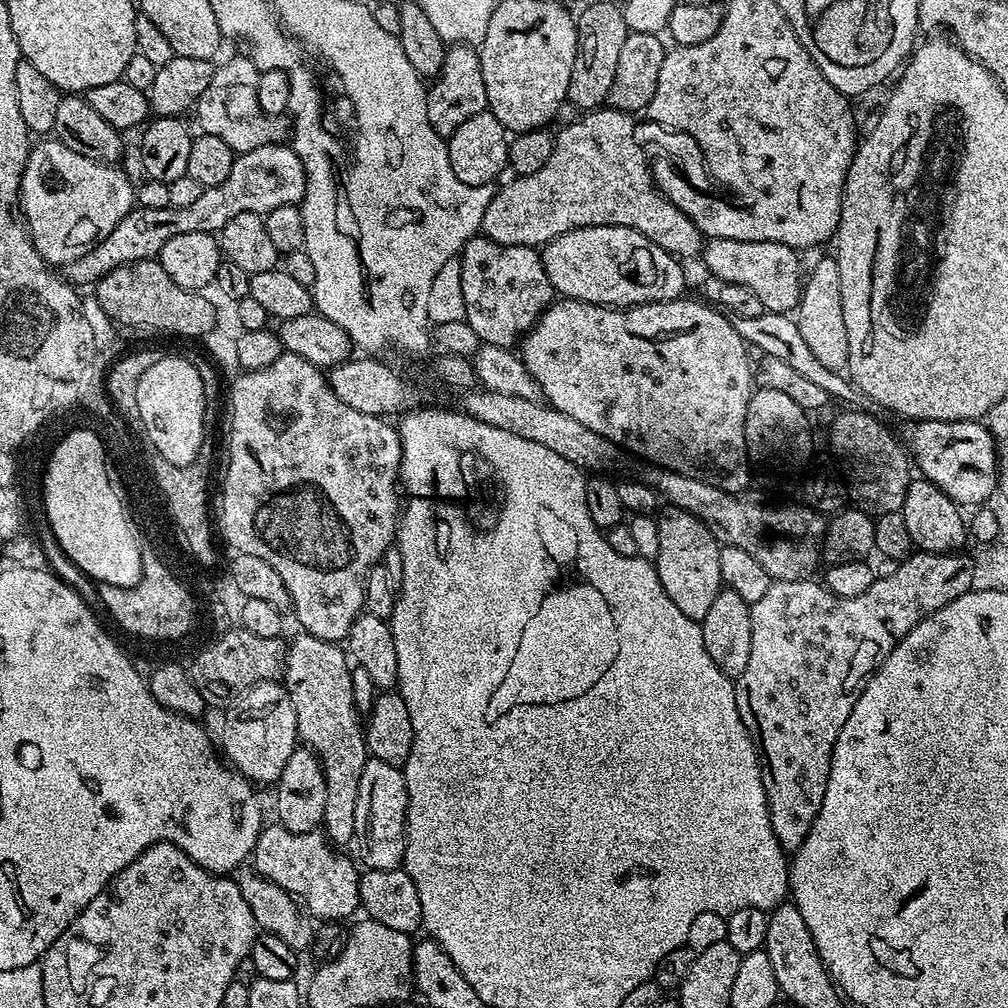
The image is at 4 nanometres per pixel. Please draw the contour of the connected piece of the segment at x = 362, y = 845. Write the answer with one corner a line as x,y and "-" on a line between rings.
370,758
359,779
358,803
355,811
356,853
366,869
388,870
399,867
405,854
408,791
403,771
380,759

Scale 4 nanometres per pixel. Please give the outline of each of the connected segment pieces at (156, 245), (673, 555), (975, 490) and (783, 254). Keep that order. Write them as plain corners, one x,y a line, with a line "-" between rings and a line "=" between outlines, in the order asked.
287,143
267,144
246,150
239,153
234,166
230,166
226,182
205,188
192,205
162,210
133,207
104,240
97,241
91,250
82,254
82,258
66,265
67,279
76,286
92,286
111,268
159,257
162,246
166,246
166,242
170,242
170,238
175,238
177,234
219,234
222,226
226,226
226,222
230,222
230,218
235,218
237,214
249,212
264,217
270,210
278,210
278,206
299,205
304,199
307,181
308,175
304,172
298,154
=
664,506
656,516
658,526
658,554
654,561
656,573
662,582
662,590
670,594
674,606
686,614
686,618
701,621
710,611
714,598
722,591
718,554
722,545
710,534
710,530
694,514
681,508
=
919,420
909,425
906,439
911,457
921,472
923,479
943,490
950,499
961,506
980,504
998,484
998,457
996,444
987,425
981,421
=
709,239
702,249
702,261
720,284
746,286
762,298
765,312
791,313
800,303
802,268
797,249
778,242
742,242

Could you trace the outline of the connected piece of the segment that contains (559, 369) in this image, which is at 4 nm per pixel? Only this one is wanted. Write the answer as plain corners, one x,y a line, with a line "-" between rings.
560,298
549,304
547,310
536,319
534,327
524,333
518,345
518,355
534,382
538,382
541,397
547,403
562,410
562,414
570,414
570,418
575,418
576,421
582,422
582,426
594,430
594,434
610,438
610,442
614,442
625,453
633,452
634,455
641,456
641,461
655,464
658,468
669,468
678,474
698,478
702,482
710,482
710,486
718,486
727,492
743,492
749,487
747,484
750,457
744,427
746,406
754,391
754,368
747,356
747,344
738,334
738,330
734,330
731,319
715,307
712,309
708,304
699,304
696,300
688,299
636,304
633,308
606,308
603,304

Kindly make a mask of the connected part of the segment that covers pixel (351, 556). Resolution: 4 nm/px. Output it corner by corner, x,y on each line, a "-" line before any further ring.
281,351
278,358
274,358
274,362
270,362
270,366
266,366
262,370
241,371
239,375
231,381
232,384
232,429
228,432
228,469
224,472
224,493
220,496
220,524
218,520
218,532
224,535
226,543
236,552
245,552
246,554
254,554
258,558
263,558
265,562
270,562
270,566
274,566
274,570
278,570
278,575
282,577
282,582
286,582
286,590
290,590
290,598
292,599
292,612
296,620
301,624
303,631
307,635
314,638
322,638
323,640
331,640
340,642
347,637
350,626
355,622
356,617
364,612
364,583
368,577
368,571
383,558
389,547
394,544
398,536
398,521
402,511
402,496
398,491
398,481
400,479
400,459
403,458
402,446
400,445
400,433
395,427
392,428
387,419
379,416
371,416
370,414
361,414
358,410
346,406
346,402
342,402
338,398
338,394
334,394
334,390
328,384
327,375
321,369
312,365
306,358
299,357
298,354

